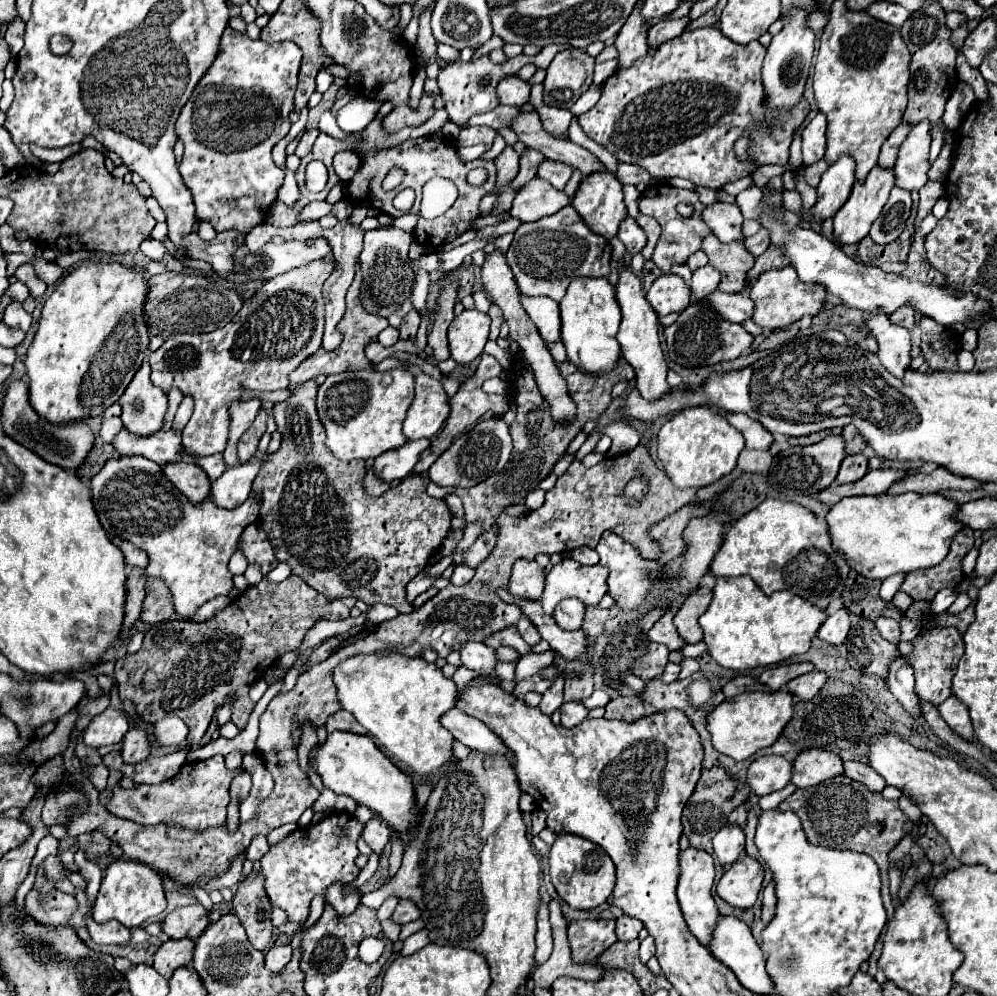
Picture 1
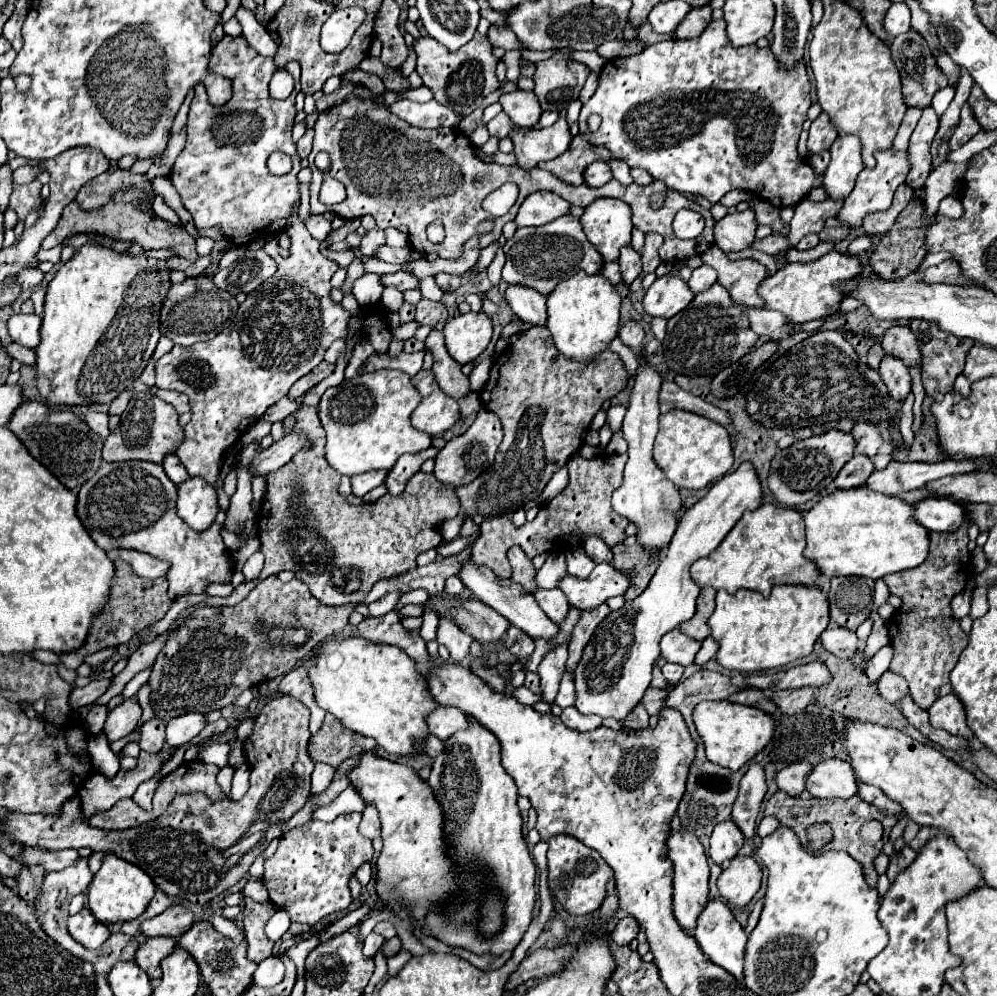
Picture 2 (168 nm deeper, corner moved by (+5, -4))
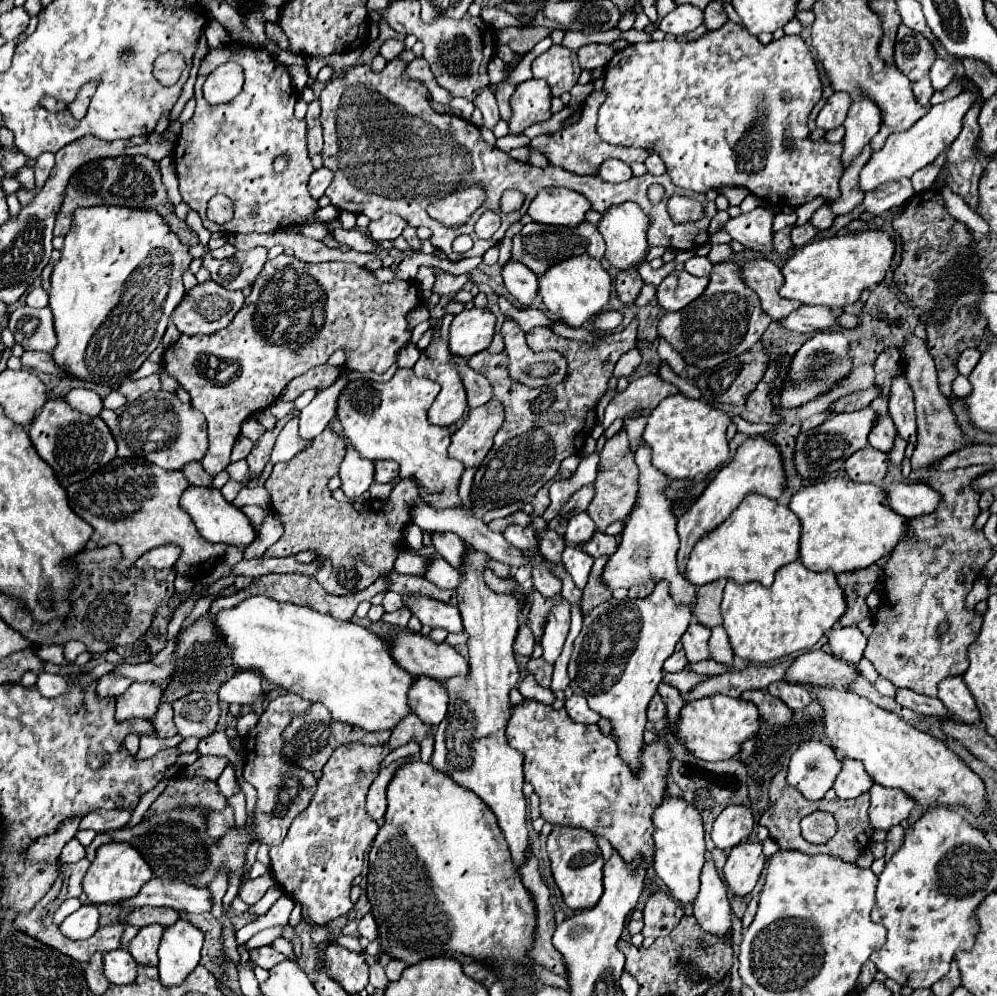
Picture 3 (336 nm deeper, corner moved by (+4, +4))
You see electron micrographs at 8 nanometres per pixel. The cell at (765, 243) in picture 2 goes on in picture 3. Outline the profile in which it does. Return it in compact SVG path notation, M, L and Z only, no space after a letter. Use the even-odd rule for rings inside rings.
M805 223L805 225L801 225L801 227L793 227L793 233L791 233L791 243L793 243L795 247L801 247L801 245L809 243L815 235L817 235L817 231L813 229L813 225Z

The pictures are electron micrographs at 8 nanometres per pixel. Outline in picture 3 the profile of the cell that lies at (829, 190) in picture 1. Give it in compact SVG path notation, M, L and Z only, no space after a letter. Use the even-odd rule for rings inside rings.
M859 99L851 105L849 115L843 123L845 137L843 137L843 155L841 163L843 167L851 167L853 159L863 151L863 147L869 143L869 139L879 131L881 115L875 103L869 99Z

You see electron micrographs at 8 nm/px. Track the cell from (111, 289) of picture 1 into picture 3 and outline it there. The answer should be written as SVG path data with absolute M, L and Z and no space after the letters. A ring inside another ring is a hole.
M111 205L77 209L73 225L65 235L61 259L53 269L49 289L49 307L57 331L57 347L51 355L57 367L61 367L67 377L91 385L111 387L131 377L161 343L169 315L185 293L181 275L193 259L187 249L189 247L183 245L153 211Z

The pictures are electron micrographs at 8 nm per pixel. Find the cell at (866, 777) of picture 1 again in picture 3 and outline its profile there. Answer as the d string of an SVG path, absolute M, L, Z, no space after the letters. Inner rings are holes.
M875 783L869 789L869 793L871 793L869 819L875 829L889 831L893 825L899 825L903 819L907 819L911 809L915 807L915 801L907 797L907 793L903 793L901 789L887 789Z

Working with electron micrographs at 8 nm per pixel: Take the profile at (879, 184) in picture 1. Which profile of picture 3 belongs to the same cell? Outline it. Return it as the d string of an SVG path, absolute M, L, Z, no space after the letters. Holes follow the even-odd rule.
M961 93L955 99L949 99L949 101L939 103L939 105L933 105L929 109L929 113L923 115L905 133L889 135L889 139L885 141L883 149L875 151L869 157L869 163L865 163L865 167L861 169L859 189L863 193L875 191L879 185L897 181L901 177L911 177L915 171L919 171L921 167L925 167L927 163L931 163L945 149L945 145L951 145L955 141L955 137L961 131L961 119L967 113L967 109L973 105L973 101L975 101L975 95L973 93Z

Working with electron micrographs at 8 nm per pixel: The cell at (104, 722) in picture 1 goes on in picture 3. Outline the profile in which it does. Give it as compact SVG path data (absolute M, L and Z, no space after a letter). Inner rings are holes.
M133 683L123 695L117 697L115 719L153 719L161 701L163 689L155 683Z

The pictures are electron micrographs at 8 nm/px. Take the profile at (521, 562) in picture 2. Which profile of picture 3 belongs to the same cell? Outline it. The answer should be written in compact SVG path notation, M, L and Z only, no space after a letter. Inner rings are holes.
M511 525L503 531L503 537L517 549L521 551L527 551L527 549L533 549L537 545L537 539L535 539L535 533L531 531L531 527L519 527L519 525Z

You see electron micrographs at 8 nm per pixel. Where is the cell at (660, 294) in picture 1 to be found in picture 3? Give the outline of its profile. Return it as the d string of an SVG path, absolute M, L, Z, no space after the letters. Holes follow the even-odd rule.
M685 269L667 275L657 287L657 305L665 311L679 311L697 299L707 287L707 277L693 277Z

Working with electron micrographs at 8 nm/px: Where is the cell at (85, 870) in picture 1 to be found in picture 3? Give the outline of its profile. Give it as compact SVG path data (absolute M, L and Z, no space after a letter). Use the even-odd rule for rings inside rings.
M81 905L59 925L61 933L69 939L89 939L97 931L97 927L99 927L99 911L95 905Z

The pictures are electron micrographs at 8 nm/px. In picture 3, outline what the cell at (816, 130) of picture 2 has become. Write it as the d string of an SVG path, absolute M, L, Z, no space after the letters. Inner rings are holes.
M833 93L833 95L827 99L825 107L819 111L817 119L815 119L817 127L829 131L829 129L835 129L835 127L843 125L849 107L851 107L849 95L845 95L845 93Z

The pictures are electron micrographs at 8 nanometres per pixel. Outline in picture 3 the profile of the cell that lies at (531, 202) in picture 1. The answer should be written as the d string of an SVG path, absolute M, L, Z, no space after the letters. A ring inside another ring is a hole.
M565 187L541 189L529 205L529 217L547 225L577 225L589 211L589 201Z

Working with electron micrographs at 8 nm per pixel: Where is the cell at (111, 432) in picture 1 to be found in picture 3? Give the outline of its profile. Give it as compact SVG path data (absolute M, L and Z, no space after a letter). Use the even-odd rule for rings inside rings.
M77 387L77 389L69 391L65 401L73 409L77 409L79 413L85 413L89 417L97 417L103 409L103 399L95 391L89 391L89 389L83 389L83 387Z

